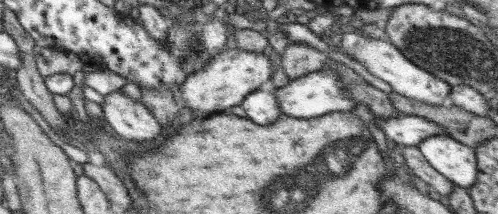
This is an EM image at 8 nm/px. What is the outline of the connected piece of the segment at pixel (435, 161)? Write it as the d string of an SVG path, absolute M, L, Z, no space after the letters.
M445 135L423 138L416 147L424 159L453 185L465 190L475 185L476 158L470 146Z

